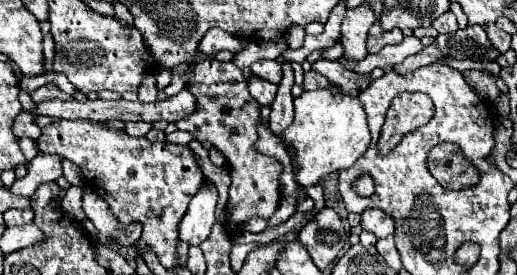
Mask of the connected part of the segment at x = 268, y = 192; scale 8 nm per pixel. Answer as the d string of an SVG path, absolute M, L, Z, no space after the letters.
M213 57L201 59L195 65L195 73L187 83L187 89L195 97L195 111L177 121L177 129L191 133L193 137L205 137L215 149L219 149L229 165L231 171L231 187L229 187L229 223L227 231L235 233L241 229L249 217L261 215L261 217L271 217L275 209L279 207L281 201L281 173L283 165L273 159L265 157L255 151L255 141L257 141L257 121L259 121L259 109L257 101L249 97L247 81L241 75L241 69L233 61L217 61Z

